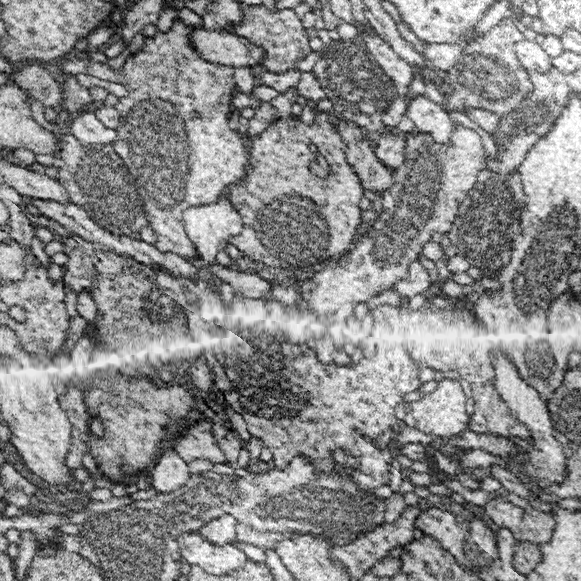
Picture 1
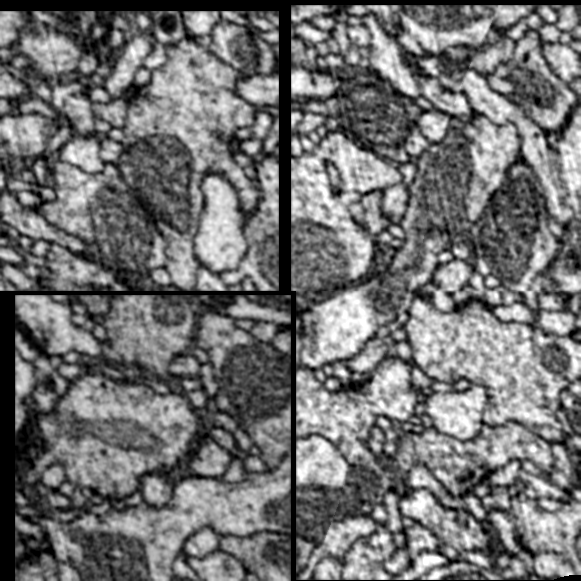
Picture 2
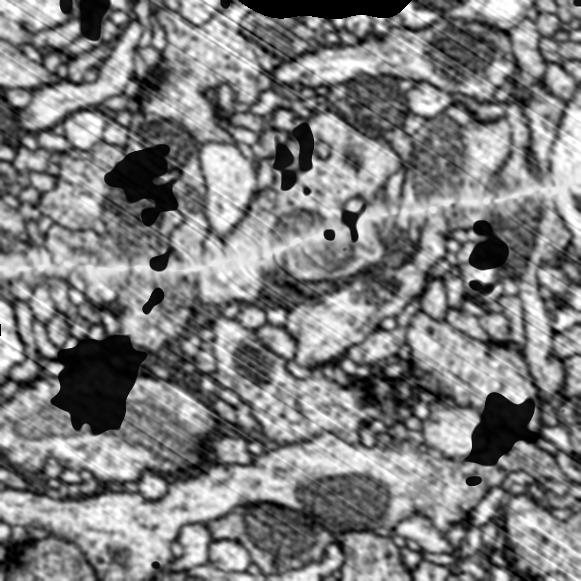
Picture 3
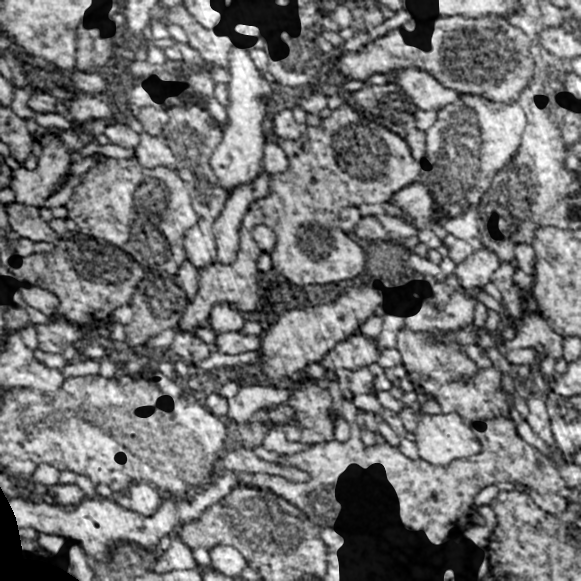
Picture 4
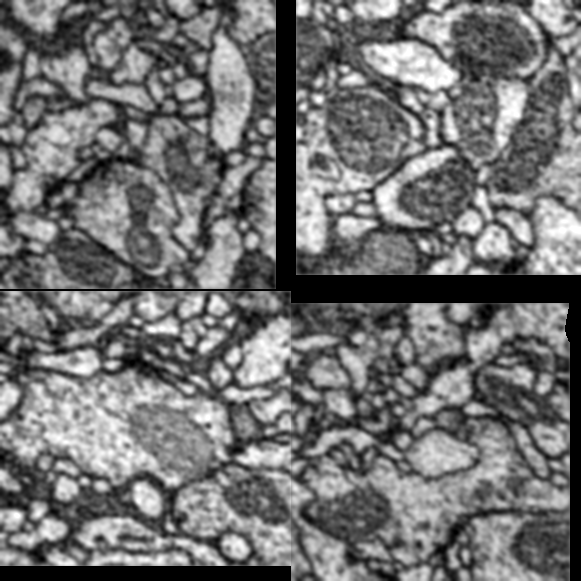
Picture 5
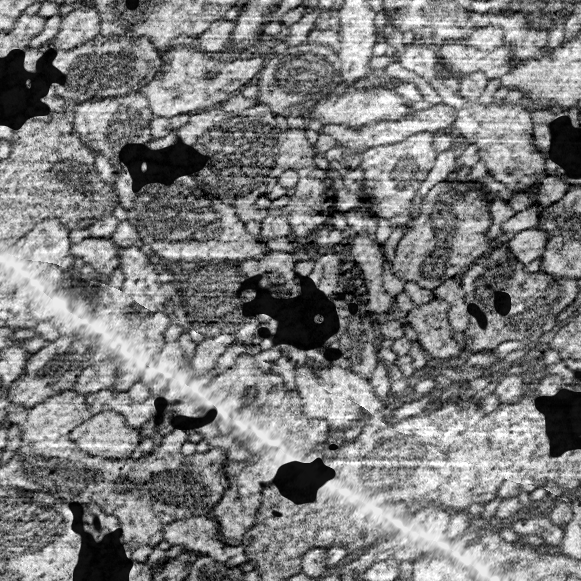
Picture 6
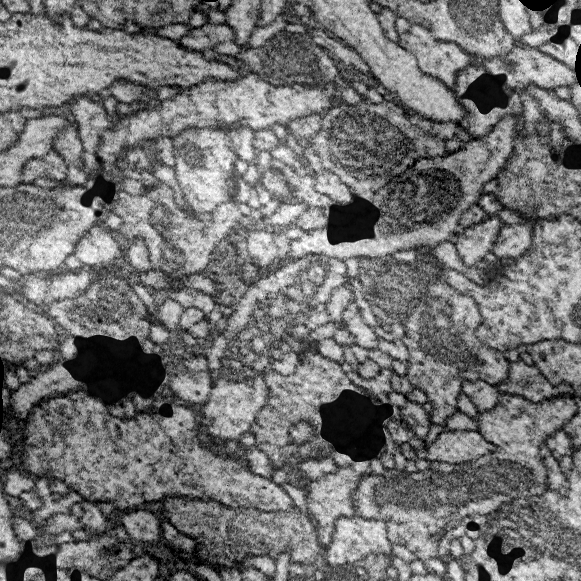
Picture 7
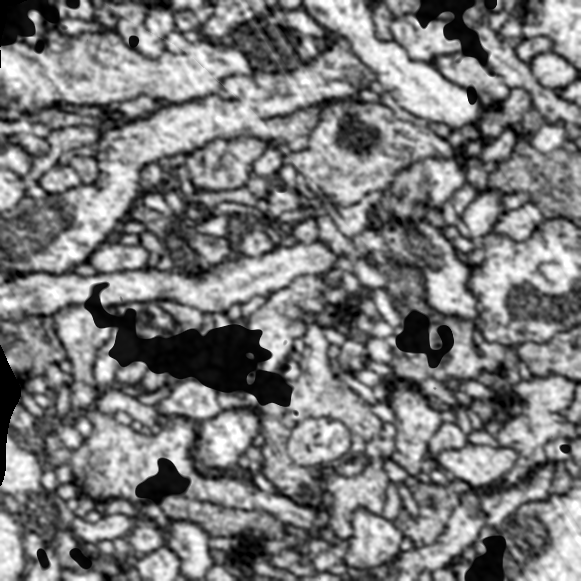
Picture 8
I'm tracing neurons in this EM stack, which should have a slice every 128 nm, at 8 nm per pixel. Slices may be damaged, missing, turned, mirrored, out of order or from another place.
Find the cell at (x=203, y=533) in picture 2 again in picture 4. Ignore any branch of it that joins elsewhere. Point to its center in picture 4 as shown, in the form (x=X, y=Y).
(x=180, y=557)

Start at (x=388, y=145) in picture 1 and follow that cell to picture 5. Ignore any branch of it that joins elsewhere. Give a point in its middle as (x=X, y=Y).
(x=349, y=228)

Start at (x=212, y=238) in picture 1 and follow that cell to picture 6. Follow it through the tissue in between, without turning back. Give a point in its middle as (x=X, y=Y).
(x=357, y=33)

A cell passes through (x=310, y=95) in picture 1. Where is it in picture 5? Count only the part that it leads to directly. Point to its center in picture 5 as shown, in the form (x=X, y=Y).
(x=267, y=126)

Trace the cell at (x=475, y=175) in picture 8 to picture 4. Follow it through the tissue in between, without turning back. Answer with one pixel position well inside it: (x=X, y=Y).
(x=526, y=256)

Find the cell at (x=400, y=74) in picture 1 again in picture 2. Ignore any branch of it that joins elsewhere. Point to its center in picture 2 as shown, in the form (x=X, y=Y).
(x=386, y=59)

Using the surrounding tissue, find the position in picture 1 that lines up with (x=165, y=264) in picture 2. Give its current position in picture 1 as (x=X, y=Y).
(x=160, y=232)

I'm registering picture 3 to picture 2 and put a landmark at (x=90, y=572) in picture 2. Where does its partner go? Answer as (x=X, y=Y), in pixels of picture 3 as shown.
(x=90, y=555)

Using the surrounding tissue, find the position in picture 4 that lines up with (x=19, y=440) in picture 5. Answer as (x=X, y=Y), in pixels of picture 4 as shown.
(x=19, y=456)

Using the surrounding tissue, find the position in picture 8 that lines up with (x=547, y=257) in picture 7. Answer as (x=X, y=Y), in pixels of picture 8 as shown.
(x=538, y=249)

